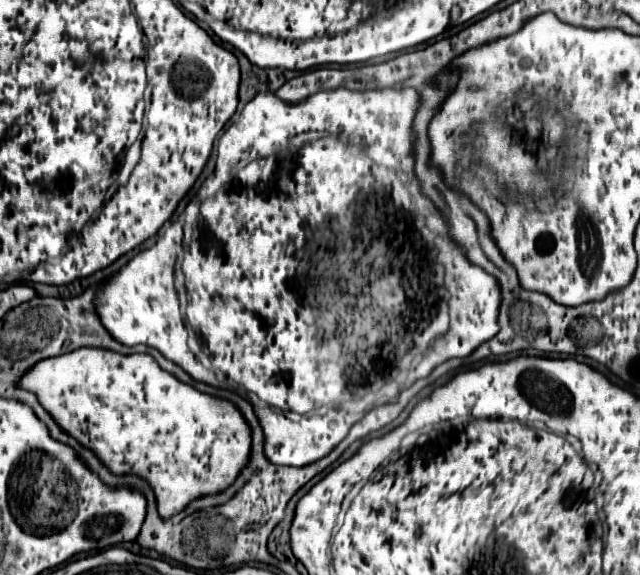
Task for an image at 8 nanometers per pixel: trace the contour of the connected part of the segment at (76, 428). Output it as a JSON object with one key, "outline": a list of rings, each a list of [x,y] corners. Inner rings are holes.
{"outline":[[[79,347],[73,353],[67,353],[67,355],[61,355],[61,357],[51,357],[51,359],[45,359],[45,361],[39,361],[37,365],[33,365],[33,369],[29,369],[29,373],[25,373],[25,377],[21,377],[21,389],[31,389],[31,393],[37,393],[37,399],[41,401],[41,407],[53,417],[53,421],[57,421],[57,425],[61,425],[61,429],[67,431],[69,437],[77,439],[81,445],[91,449],[95,453],[95,457],[113,475],[139,475],[141,479],[149,481],[149,485],[155,493],[155,499],[157,499],[157,507],[159,507],[157,511],[165,519],[181,513],[189,503],[193,503],[199,497],[215,495],[215,493],[221,493],[227,487],[231,487],[235,483],[235,477],[239,477],[239,473],[247,467],[249,457],[251,457],[251,427],[247,425],[247,421],[245,421],[243,413],[237,409],[237,405],[233,401],[223,399],[223,397],[201,393],[195,387],[181,383],[175,375],[163,371],[157,365],[157,361],[147,353],[121,355],[121,353],[115,353],[115,351],[109,351],[109,349]]]}

